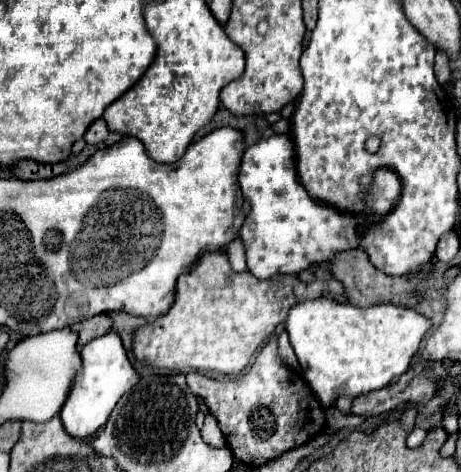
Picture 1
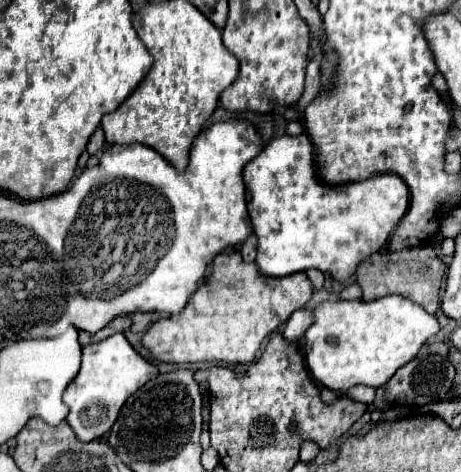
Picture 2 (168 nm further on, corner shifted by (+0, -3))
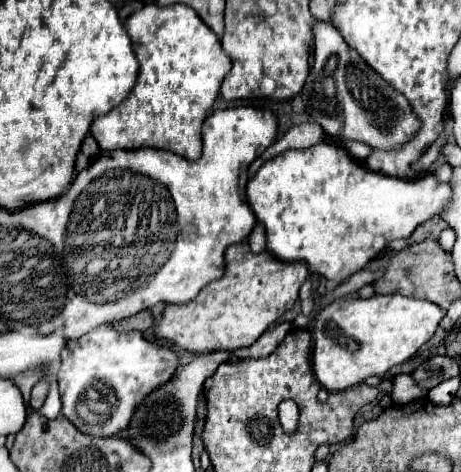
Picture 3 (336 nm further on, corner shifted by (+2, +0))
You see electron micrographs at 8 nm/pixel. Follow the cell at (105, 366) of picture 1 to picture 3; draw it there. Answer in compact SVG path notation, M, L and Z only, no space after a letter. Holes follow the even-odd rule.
M101 325L75 341L67 341L61 351L61 367L57 373L63 401L61 413L85 435L113 437L129 427L133 409L153 389L165 385L179 363L179 351L151 343L139 331L119 333L113 325Z

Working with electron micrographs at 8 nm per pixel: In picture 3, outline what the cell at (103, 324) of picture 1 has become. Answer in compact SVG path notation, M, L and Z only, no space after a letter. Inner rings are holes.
M141 311L129 319L123 319L123 331L147 331L153 327L151 311Z

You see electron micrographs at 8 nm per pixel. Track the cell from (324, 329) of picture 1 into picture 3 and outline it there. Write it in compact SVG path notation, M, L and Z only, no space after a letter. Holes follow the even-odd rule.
M373 295L371 299L337 299L319 311L313 329L313 371L329 391L363 383L369 375L385 375L393 365L411 359L439 327L445 311L431 301L405 295Z

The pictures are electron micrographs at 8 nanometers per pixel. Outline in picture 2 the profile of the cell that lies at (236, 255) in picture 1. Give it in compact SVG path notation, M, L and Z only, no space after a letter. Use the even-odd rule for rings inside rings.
M251 234L243 244L241 244L241 256L243 260L249 264L255 260L255 254L257 254L257 238L255 234Z

